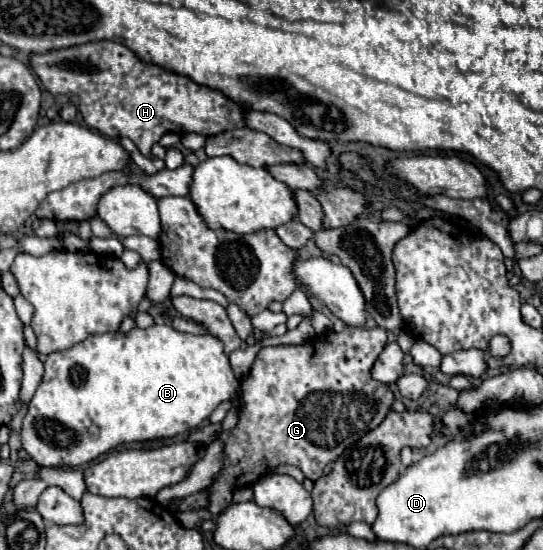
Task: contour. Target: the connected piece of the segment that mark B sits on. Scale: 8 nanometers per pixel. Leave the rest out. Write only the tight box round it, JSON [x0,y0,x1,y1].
[22,324,238,468]

